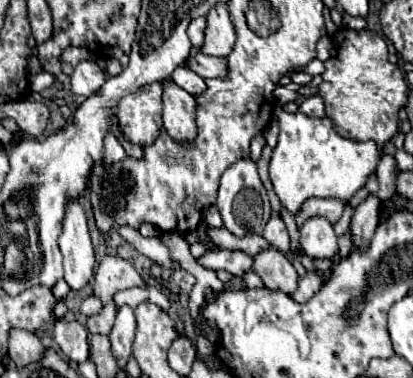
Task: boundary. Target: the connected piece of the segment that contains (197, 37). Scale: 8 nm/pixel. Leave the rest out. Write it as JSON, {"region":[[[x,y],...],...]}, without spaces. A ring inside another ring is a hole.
{"region":[[[196,17],[188,25],[188,37],[190,37],[190,41],[192,41],[192,45],[196,49],[200,49],[200,45],[204,43],[204,27],[206,27],[206,19],[204,17]]]}

